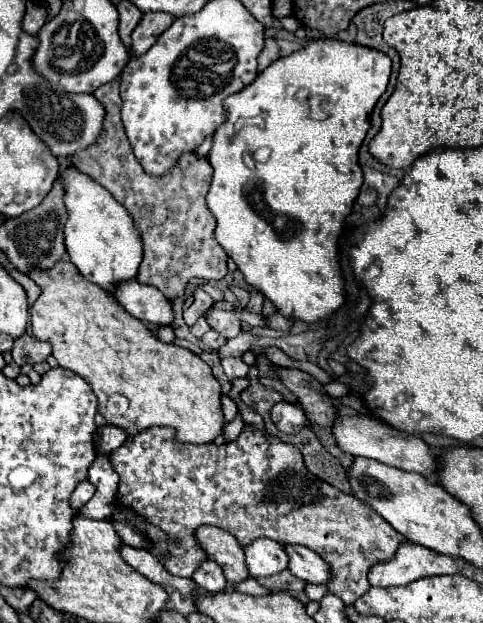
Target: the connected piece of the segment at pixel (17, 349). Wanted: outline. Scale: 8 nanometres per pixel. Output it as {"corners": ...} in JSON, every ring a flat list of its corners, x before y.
{"corners":[[22,335,20,339,14,341,12,347,12,357,18,365,26,365,26,363,40,363,46,361,46,357,50,355,50,343,38,341,32,335]]}

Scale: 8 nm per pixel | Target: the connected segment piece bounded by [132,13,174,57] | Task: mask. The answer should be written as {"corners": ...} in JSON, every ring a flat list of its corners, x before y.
{"corners":[[146,13,132,31,132,53,138,57,146,53,156,39,172,25,174,17,166,13]]}

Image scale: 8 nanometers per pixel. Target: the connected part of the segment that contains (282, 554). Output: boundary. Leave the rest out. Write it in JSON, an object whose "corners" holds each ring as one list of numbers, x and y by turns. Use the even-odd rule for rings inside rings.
{"corners":[[256,539,246,551,246,565,254,579,268,577,274,573,280,573,288,567,288,553,284,551,284,545,272,539]]}

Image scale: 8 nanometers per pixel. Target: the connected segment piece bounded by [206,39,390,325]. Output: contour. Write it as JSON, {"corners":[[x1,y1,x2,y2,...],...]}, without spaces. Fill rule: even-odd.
{"corners":[[318,39,310,41,302,51,296,51,288,57,280,57,268,69,264,69,244,91,230,95,224,101,228,111,228,121,216,131,214,145,210,151,210,163,214,167,214,177,208,193,208,207,216,215,216,239,228,257,238,265,238,271,244,275,244,281,258,289,284,317,300,319,304,323,316,323,346,303,344,279,338,261,338,237,344,227,346,217,352,213,352,203,358,197,360,185,364,181,362,169,358,165,358,149,370,129,370,113,386,91,390,79,390,57,356,43,344,43,336,39],[300,89,308,89,312,95,322,95,328,99,326,109,328,117,314,121,308,117,308,107,304,101,296,99],[254,107,254,115,266,113,266,147,272,149,272,155,266,163,256,163,254,171,248,171,246,165,240,165,240,159,224,157,224,143,236,133,234,121,248,115],[260,191,262,201,282,215,290,215,300,221,300,229,286,231,278,235,274,227,254,211,250,193]]}

